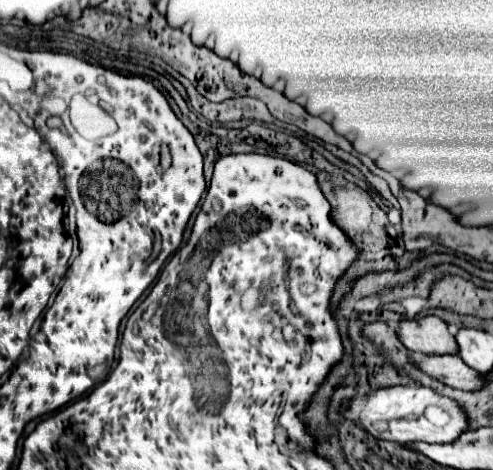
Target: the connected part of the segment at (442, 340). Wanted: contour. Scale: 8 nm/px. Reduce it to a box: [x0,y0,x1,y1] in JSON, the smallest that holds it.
[397,316,455,354]

